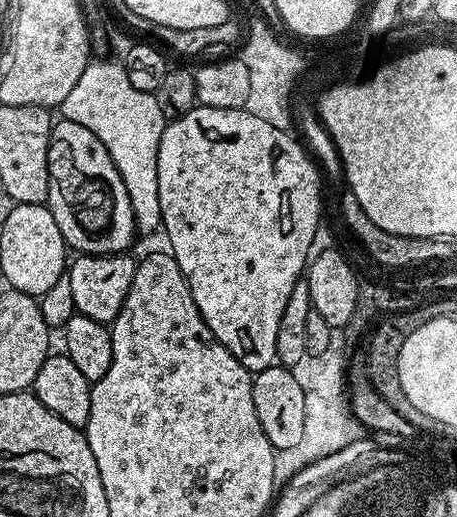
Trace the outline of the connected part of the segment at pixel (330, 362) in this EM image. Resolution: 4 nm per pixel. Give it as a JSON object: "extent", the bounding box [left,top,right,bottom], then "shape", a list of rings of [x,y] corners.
{"extent":[273,340,364,484],"shape":[[[335,340],[329,348],[325,348],[325,352],[307,353],[294,366],[297,384],[301,384],[301,392],[305,392],[305,432],[297,448],[276,450],[273,460],[273,480],[276,484],[290,482],[293,476],[297,476],[297,472],[309,464],[325,456],[333,456],[333,452],[341,452],[341,448],[364,437],[364,426],[351,410],[348,383],[345,381],[348,365],[348,355],[343,355],[342,344]]]}

